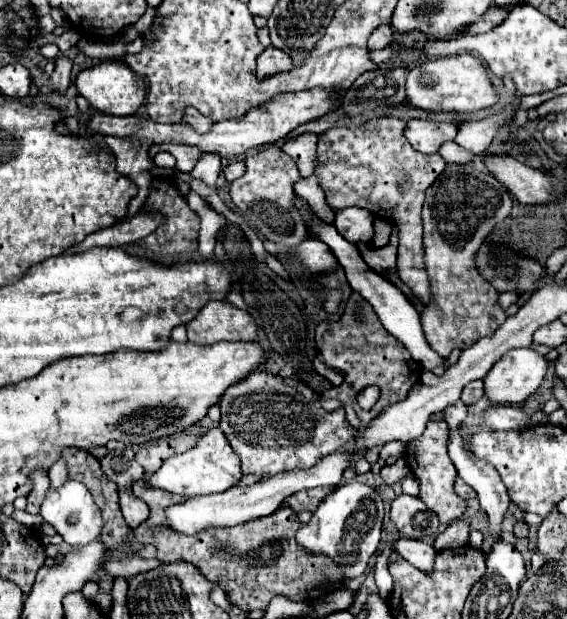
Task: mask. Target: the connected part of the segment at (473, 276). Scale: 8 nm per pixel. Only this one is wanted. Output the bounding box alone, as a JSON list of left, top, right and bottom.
[420,163,512,359]

